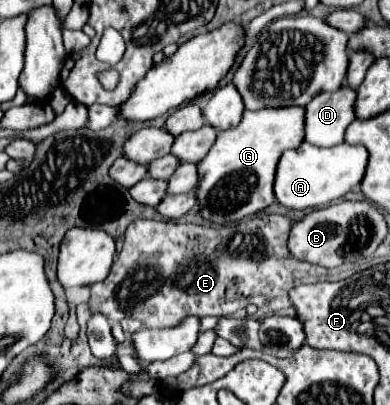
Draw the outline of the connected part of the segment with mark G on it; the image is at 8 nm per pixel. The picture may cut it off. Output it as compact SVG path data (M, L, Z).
M291 106L291 108L267 108L257 112L245 110L241 124L237 128L219 132L207 156L197 164L199 184L195 188L195 198L197 198L199 214L203 216L203 220L211 224L231 224L271 206L275 202L273 180L275 180L277 162L285 150L295 148L301 142L303 142L303 108Z

